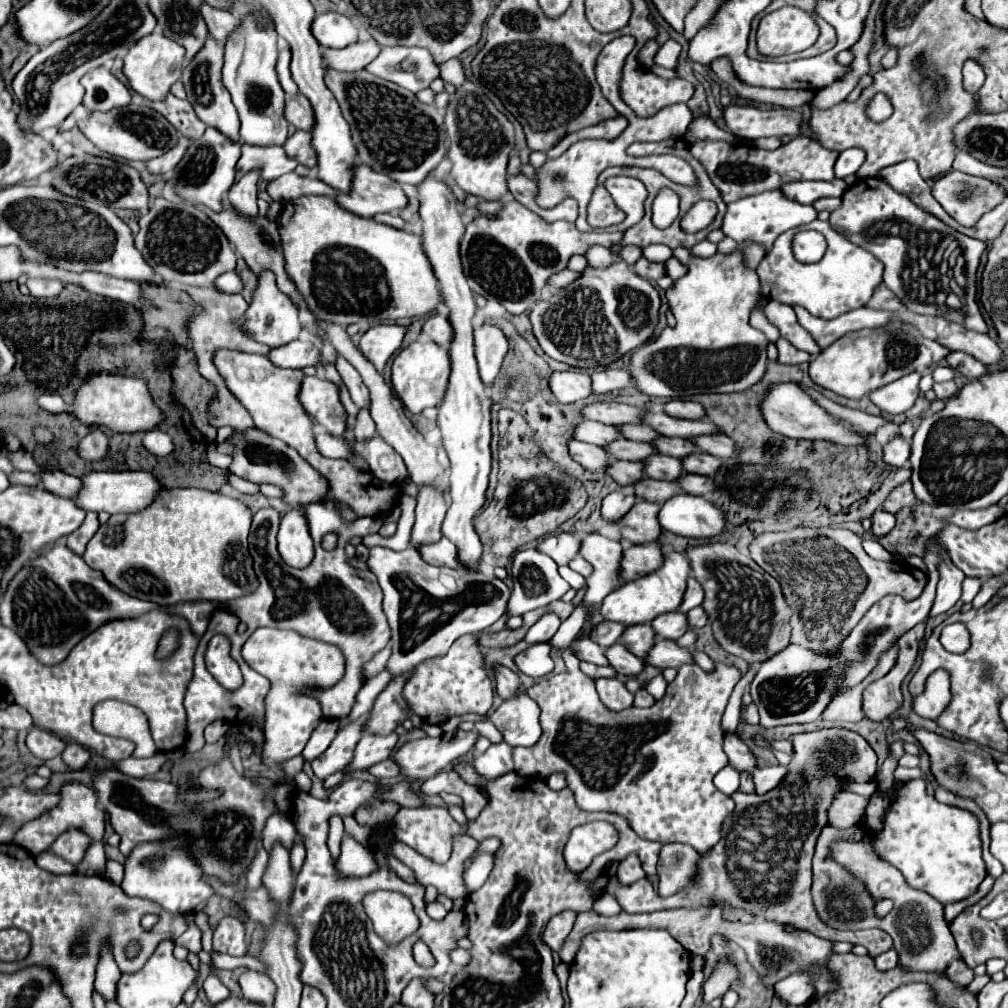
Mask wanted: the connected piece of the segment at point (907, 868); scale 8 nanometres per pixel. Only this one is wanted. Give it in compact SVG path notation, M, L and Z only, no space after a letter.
M923 778L901 784L897 798L885 810L883 828L873 834L873 848L875 854L905 876L911 888L927 892L943 906L975 894L987 876L977 816L969 810L941 804L927 792Z

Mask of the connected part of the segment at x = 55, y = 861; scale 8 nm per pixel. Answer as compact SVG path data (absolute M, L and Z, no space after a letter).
M41 852L39 856L35 856L35 860L37 860L37 864L39 864L43 870L53 872L53 874L71 874L71 872L75 870L73 864L63 862L63 858L53 856L53 854L49 854L49 852Z

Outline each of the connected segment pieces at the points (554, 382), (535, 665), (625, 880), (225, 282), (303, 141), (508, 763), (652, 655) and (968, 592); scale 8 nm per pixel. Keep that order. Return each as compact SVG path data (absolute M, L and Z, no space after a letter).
M571 368L565 372L553 372L549 378L549 388L555 394L555 398L563 404L577 402L591 394L589 374L579 368Z
M539 642L531 644L525 652L515 656L517 668L533 678L543 678L553 670L553 660L551 660L551 644L549 642Z
M635 856L631 858L625 858L619 868L617 868L617 878L619 878L619 884L623 886L629 886L631 882L637 882L641 878L645 878L645 872L641 872L641 866L639 866L639 860Z
M225 272L215 280L215 286L223 292L241 292L241 278L237 276L237 272Z
M297 130L295 134L287 136L287 140L283 142L283 150L287 152L289 158L313 168L317 162L315 162L315 150L311 150L311 144L309 144L309 138L311 138L309 132Z
M507 742L491 744L485 754L475 756L473 764L475 770L485 778L497 778L507 770L513 770L513 746L509 746Z
M659 638L645 658L647 666L659 668L659 670L669 668L669 666L679 668L681 664L687 664L687 662L693 662L691 650L679 648L673 640L665 640L665 638Z
M965 578L963 580L963 594L961 594L961 602L971 602L979 590L983 586L983 580L981 578Z

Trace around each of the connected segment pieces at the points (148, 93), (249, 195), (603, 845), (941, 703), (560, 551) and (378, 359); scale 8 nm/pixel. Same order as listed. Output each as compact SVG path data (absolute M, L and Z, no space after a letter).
M153 32L153 34L143 36L123 58L123 62L125 62L123 74L129 78L129 84L135 92L139 92L145 98L159 100L159 98L165 98L169 94L171 84L179 80L181 70L183 70L183 58L185 58L183 46L179 46L175 40L171 40L163 34Z
M245 174L231 190L229 190L229 204L237 214L243 214L243 218L257 218L257 180L259 174Z
M589 822L573 828L563 850L567 870L573 874L581 874L585 868L589 868L599 850L609 850L611 846L615 846L615 842L617 834L607 822Z
M944 670L932 673L925 682L925 690L913 698L913 710L929 720L937 720L951 702L950 678Z
M559 534L559 536L547 536L545 540L541 540L537 546L537 552L547 554L549 558L553 558L557 562L557 566L567 564L569 560L573 560L577 556L579 550L579 538L573 534Z
M387 324L373 326L361 336L359 350L375 366L375 370L381 372L387 360L393 356L393 352L401 346L403 336L405 336L403 326L387 326Z

